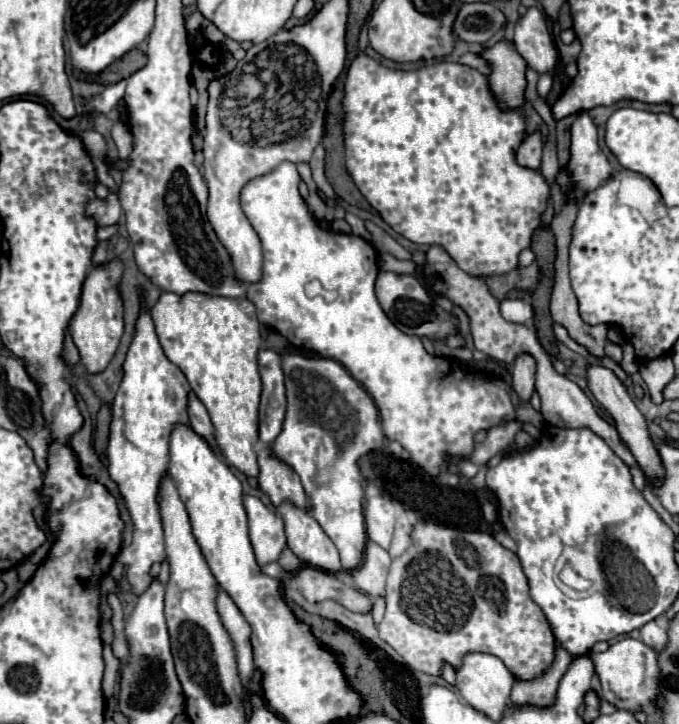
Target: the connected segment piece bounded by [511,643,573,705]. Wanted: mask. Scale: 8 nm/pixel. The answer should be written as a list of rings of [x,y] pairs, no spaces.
[[[557,643],[553,663],[539,677],[531,681],[515,679],[515,685],[511,691],[511,703],[513,705],[551,705],[555,699],[559,679],[569,669],[571,661],[573,661],[573,655]]]

